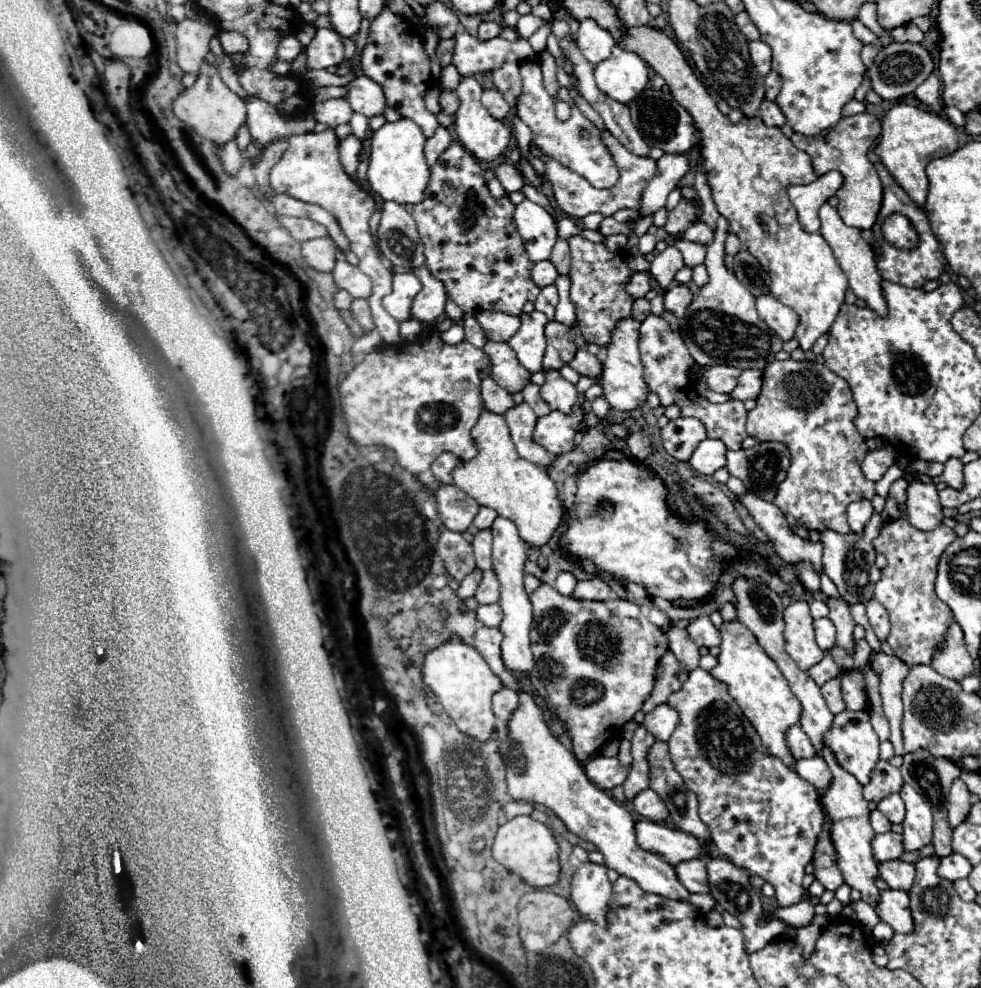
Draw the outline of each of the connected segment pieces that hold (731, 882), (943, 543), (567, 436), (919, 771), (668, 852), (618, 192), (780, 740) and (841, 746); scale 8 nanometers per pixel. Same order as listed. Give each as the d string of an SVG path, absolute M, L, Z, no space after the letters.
M709 858L707 872L711 896L719 902L723 910L743 922L743 932L761 930L757 922L763 908L759 896L751 894L749 874L745 874L741 866L733 866L729 858Z
M897 518L883 524L881 534L873 540L875 550L883 552L887 558L887 566L881 570L881 580L875 586L875 600L889 612L891 632L887 642L895 656L899 656L907 666L931 664L933 654L937 654L945 642L949 626L955 622L949 606L935 594L939 556L955 538L955 530L945 524L931 532L921 532L905 518Z
M575 406L571 414L563 414L553 410L549 416L543 416L537 420L533 440L541 444L547 452L553 456L571 452L575 448L573 436L579 428L579 422L583 418L583 408Z
M917 750L911 754L903 756L903 766L901 766L901 774L903 774L903 782L909 782L909 786L913 786L917 790L917 794L921 794L921 798L925 798L925 802L929 804L931 812L933 812L933 820L935 820L935 834L933 834L933 848L935 854L939 858L943 858L945 854L953 854L953 830L947 822L947 800L949 800L949 786L953 784L953 778L961 776L961 770L943 758L933 758L929 752L925 750Z
M637 822L637 844L671 866L677 866L677 862L685 862L685 858L705 858L701 854L701 842L693 838L691 834L685 834L681 830L671 830L665 824L657 822Z
M603 132L601 136L603 136L603 142L605 142L607 150L611 152L613 160L617 162L617 166L619 166L619 170L621 170L619 182L617 182L613 188L607 188L607 190L599 190L599 188L591 186L583 176L575 174L575 172L569 170L569 168L563 168L559 162L551 160L549 156L543 156L537 148L531 148L531 156L537 156L537 158L545 160L545 164L547 164L547 180L549 180L551 186L553 186L555 200L557 200L557 204L563 208L563 212L569 214L569 216L583 218L583 216L587 216L587 214L591 214L591 212L615 214L615 212L621 210L621 208L635 208L635 198L641 198L641 190L645 190L645 182L649 182L649 178L653 178L653 170L657 170L653 158L641 158L641 156L635 156L635 154L627 152L609 132Z
M725 622L719 632L723 638L719 646L721 654L717 658L719 664L711 670L711 676L729 686L729 694L735 698L747 720L761 736L763 752L781 758L781 762L793 770L795 758L789 754L789 746L785 746L785 730L801 722L801 702L797 702L797 696L791 692L789 682L785 682L785 676L773 658L765 654L765 650L757 644L757 638L753 638L753 634L749 634L741 622Z
M859 710L859 712L841 712L835 716L833 728L827 732L825 736L827 746L833 750L837 762L841 768L845 768L849 774L853 774L857 778L859 784L869 784L871 780L871 772L879 762L879 736L875 734L871 722L869 722L869 712Z

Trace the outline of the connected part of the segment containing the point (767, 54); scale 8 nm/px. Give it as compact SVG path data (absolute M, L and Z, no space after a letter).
M753 40L753 42L749 42L749 52L751 52L751 60L753 60L757 72L761 76L769 74L771 72L771 50L769 50L769 46L761 40Z

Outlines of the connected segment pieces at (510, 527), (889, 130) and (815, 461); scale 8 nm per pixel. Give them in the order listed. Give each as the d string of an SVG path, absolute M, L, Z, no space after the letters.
M497 518L491 526L493 530L493 572L497 574L499 580L499 606L505 614L499 630L505 634L501 650L503 650L503 660L505 666L509 670L519 670L529 674L535 666L533 654L531 654L531 644L529 644L529 630L531 630L531 622L533 622L533 610L531 610L531 602L529 602L529 594L525 592L523 586L523 576L525 576L525 562L529 556L528 547L523 544L523 540L519 538L517 526L507 520L507 518Z
M897 104L885 114L881 136L883 142L877 148L881 162L887 166L897 184L909 194L909 198L913 198L913 202L917 202L917 206L921 206L923 210L929 192L929 178L925 178L925 166L933 158L945 158L945 154L953 154L953 150L957 150L959 144L955 126L937 114L919 110L909 104Z
M775 360L769 366L765 366L763 372L763 388L757 396L755 410L749 412L747 420L747 434L757 438L759 442L779 440L783 442L791 452L791 468L787 474L787 480L779 484L775 504L789 520L791 528L795 530L795 522L805 524L809 530L825 530L831 528L841 534L850 532L847 522L847 506L861 499L872 499L876 492L874 482L867 480L861 470L861 462L865 454L869 454L869 446L865 440L857 434L855 428L857 418L857 406L853 402L853 394L849 384L833 374L825 364L819 362L797 362L797 360Z

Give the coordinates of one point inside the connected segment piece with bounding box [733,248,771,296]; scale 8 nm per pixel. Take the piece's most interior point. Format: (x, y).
(747, 269)

